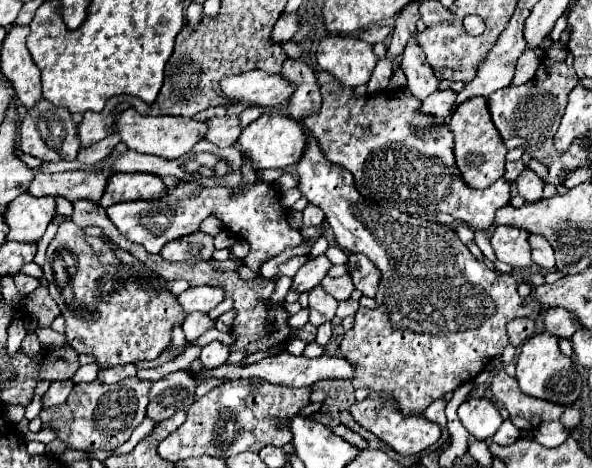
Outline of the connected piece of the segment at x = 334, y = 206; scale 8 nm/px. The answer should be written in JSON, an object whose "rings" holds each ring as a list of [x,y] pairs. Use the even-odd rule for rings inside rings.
{"rings":[[[310,137],[310,143],[308,143],[308,149],[304,153],[304,159],[298,163],[298,175],[300,175],[300,183],[298,183],[298,189],[302,191],[302,195],[312,203],[312,205],[318,205],[324,213],[326,213],[326,221],[328,225],[332,227],[334,231],[334,237],[336,237],[336,243],[340,249],[348,249],[352,253],[362,253],[366,255],[376,267],[380,267],[382,271],[382,281],[380,281],[380,287],[378,287],[378,293],[376,293],[376,301],[378,301],[378,307],[376,309],[358,309],[356,313],[356,323],[350,331],[346,331],[342,343],[340,343],[340,355],[344,359],[348,359],[352,365],[356,365],[356,375],[352,377],[352,387],[354,389],[360,389],[360,387],[368,387],[370,391],[388,391],[396,397],[398,401],[398,409],[400,413],[404,415],[422,415],[424,409],[440,399],[444,393],[448,391],[454,391],[460,383],[464,381],[472,381],[480,371],[484,371],[484,367],[498,355],[502,353],[502,349],[508,345],[508,335],[506,335],[506,323],[516,319],[516,317],[530,317],[530,319],[538,319],[542,307],[540,303],[536,303],[536,299],[530,295],[530,297],[520,297],[518,295],[518,281],[514,275],[510,273],[502,273],[498,275],[496,271],[488,269],[482,261],[478,261],[470,251],[468,247],[458,239],[458,235],[454,233],[454,229],[450,225],[440,225],[436,221],[426,221],[426,219],[420,219],[420,217],[414,217],[414,215],[408,215],[408,213],[400,213],[396,209],[384,209],[380,211],[380,207],[368,199],[364,199],[356,187],[354,187],[354,179],[348,171],[344,171],[342,167],[338,167],[336,163],[330,163],[324,153],[320,151],[320,147],[316,145],[316,139]]]}

